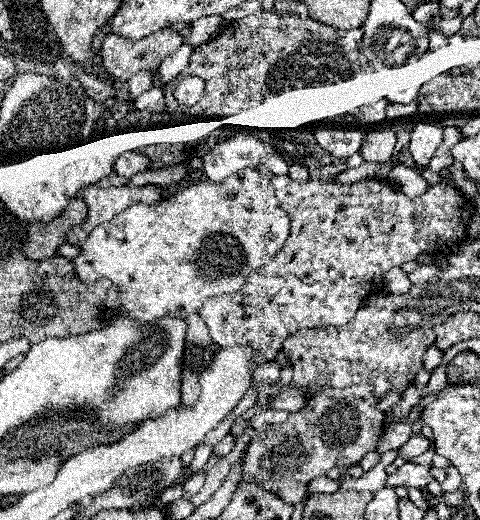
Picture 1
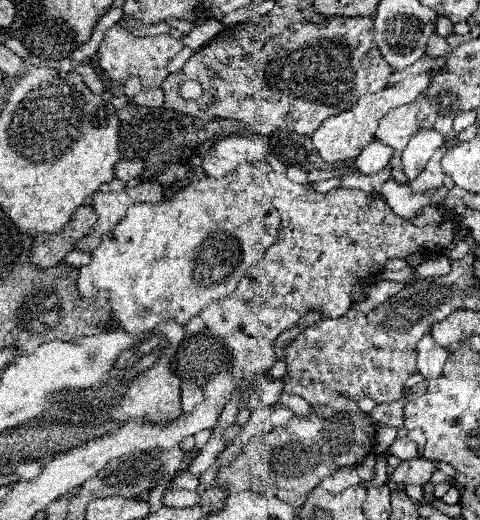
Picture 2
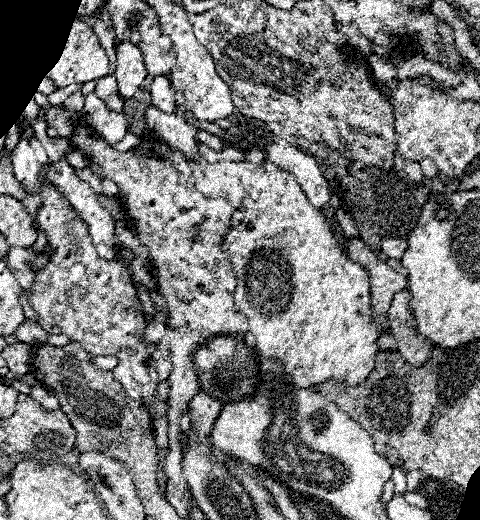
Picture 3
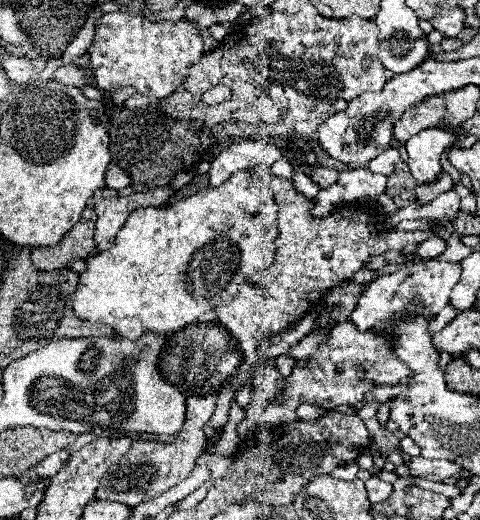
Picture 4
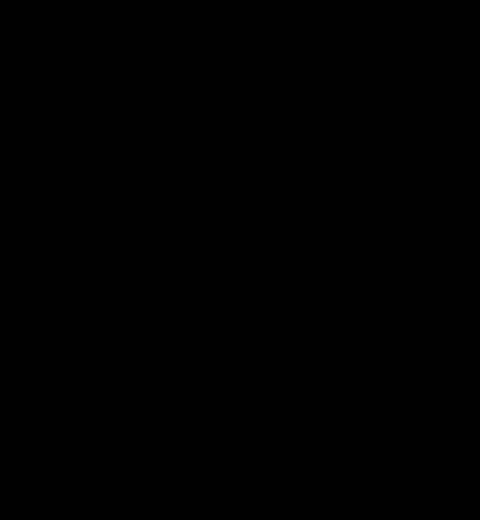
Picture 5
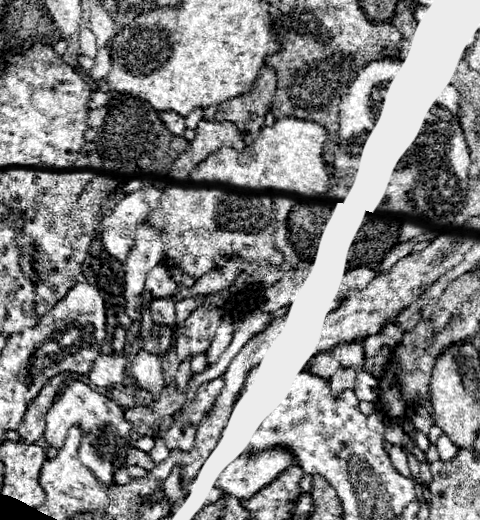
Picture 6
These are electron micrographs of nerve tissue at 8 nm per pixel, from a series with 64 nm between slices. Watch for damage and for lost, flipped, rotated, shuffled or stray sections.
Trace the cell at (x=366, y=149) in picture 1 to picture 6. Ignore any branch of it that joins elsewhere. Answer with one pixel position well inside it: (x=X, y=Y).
(x=109, y=372)

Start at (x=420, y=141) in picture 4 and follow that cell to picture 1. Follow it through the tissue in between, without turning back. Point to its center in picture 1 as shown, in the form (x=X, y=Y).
(x=426, y=139)

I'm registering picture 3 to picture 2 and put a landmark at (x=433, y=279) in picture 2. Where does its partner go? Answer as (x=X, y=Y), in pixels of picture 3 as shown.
(x=64, y=188)

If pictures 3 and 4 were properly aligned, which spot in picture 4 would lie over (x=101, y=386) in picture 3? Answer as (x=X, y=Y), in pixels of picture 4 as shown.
(x=299, y=436)

